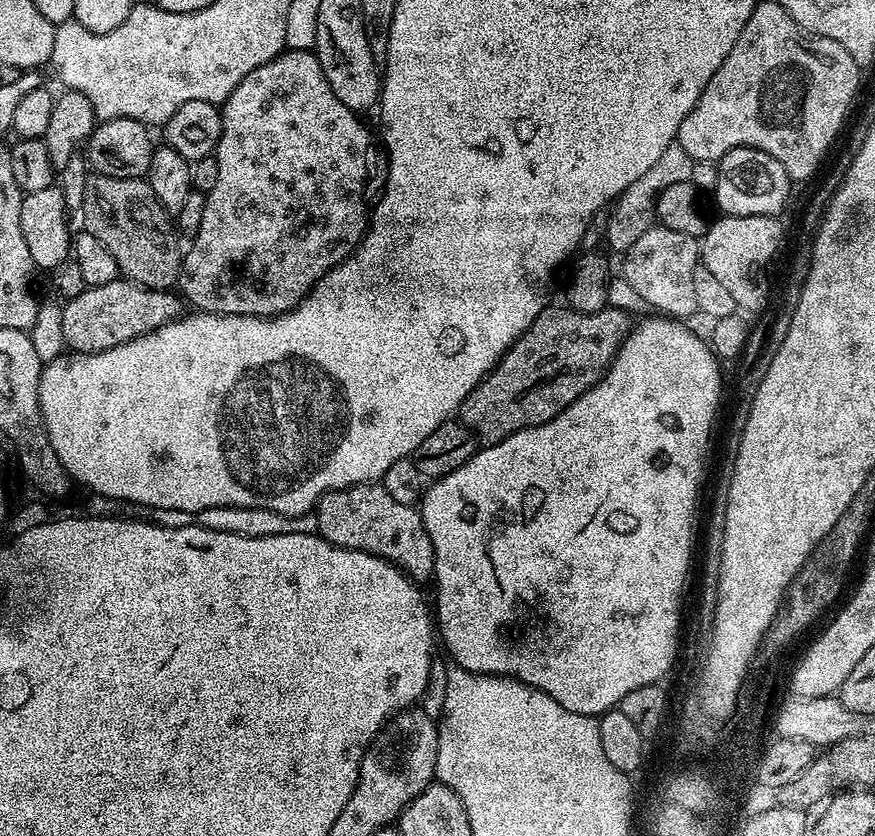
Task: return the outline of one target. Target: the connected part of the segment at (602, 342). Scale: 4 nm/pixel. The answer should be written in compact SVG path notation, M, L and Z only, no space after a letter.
M546 306L534 318L534 322L509 348L496 367L485 376L484 381L460 404L458 419L470 429L481 445L497 444L510 434L521 432L534 426L542 426L542 422L550 422L566 406L570 406L586 390L598 383L604 372L612 365L617 350L632 331L634 324L627 312L607 307L597 312L576 312L570 307L552 308Z

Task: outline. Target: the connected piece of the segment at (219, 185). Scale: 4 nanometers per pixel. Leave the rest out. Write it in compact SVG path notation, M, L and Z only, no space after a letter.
M285 50L272 61L246 74L246 78L242 78L242 82L238 82L238 86L234 86L234 90L225 98L220 108L220 117L222 134L214 151L218 162L218 179L214 182L214 190L205 195L202 226L198 226L198 230L191 237L192 245L189 248L187 245L180 261L178 288L183 299L187 303L189 300L193 304L193 309L202 312L213 312L223 316L281 316L282 313L295 308L329 270L352 255L360 245L378 193L384 187L386 164L378 144L376 149L376 144L372 141L371 130L359 120L361 117L355 111L348 109L341 99L335 96L319 64L319 58L312 50Z

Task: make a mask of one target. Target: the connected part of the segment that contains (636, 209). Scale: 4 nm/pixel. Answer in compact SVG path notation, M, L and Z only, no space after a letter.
M674 142L668 146L654 165L650 166L637 182L631 183L620 197L617 197L608 215L605 243L619 254L628 252L638 238L655 223L657 200L661 193L670 186L690 180L694 163L695 161L680 144Z

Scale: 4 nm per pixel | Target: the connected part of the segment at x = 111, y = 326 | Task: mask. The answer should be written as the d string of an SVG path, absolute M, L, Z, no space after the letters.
M118 278L106 286L87 287L78 298L67 301L60 312L60 332L72 352L110 350L180 319L180 304L181 297L175 291L143 288L133 280Z

